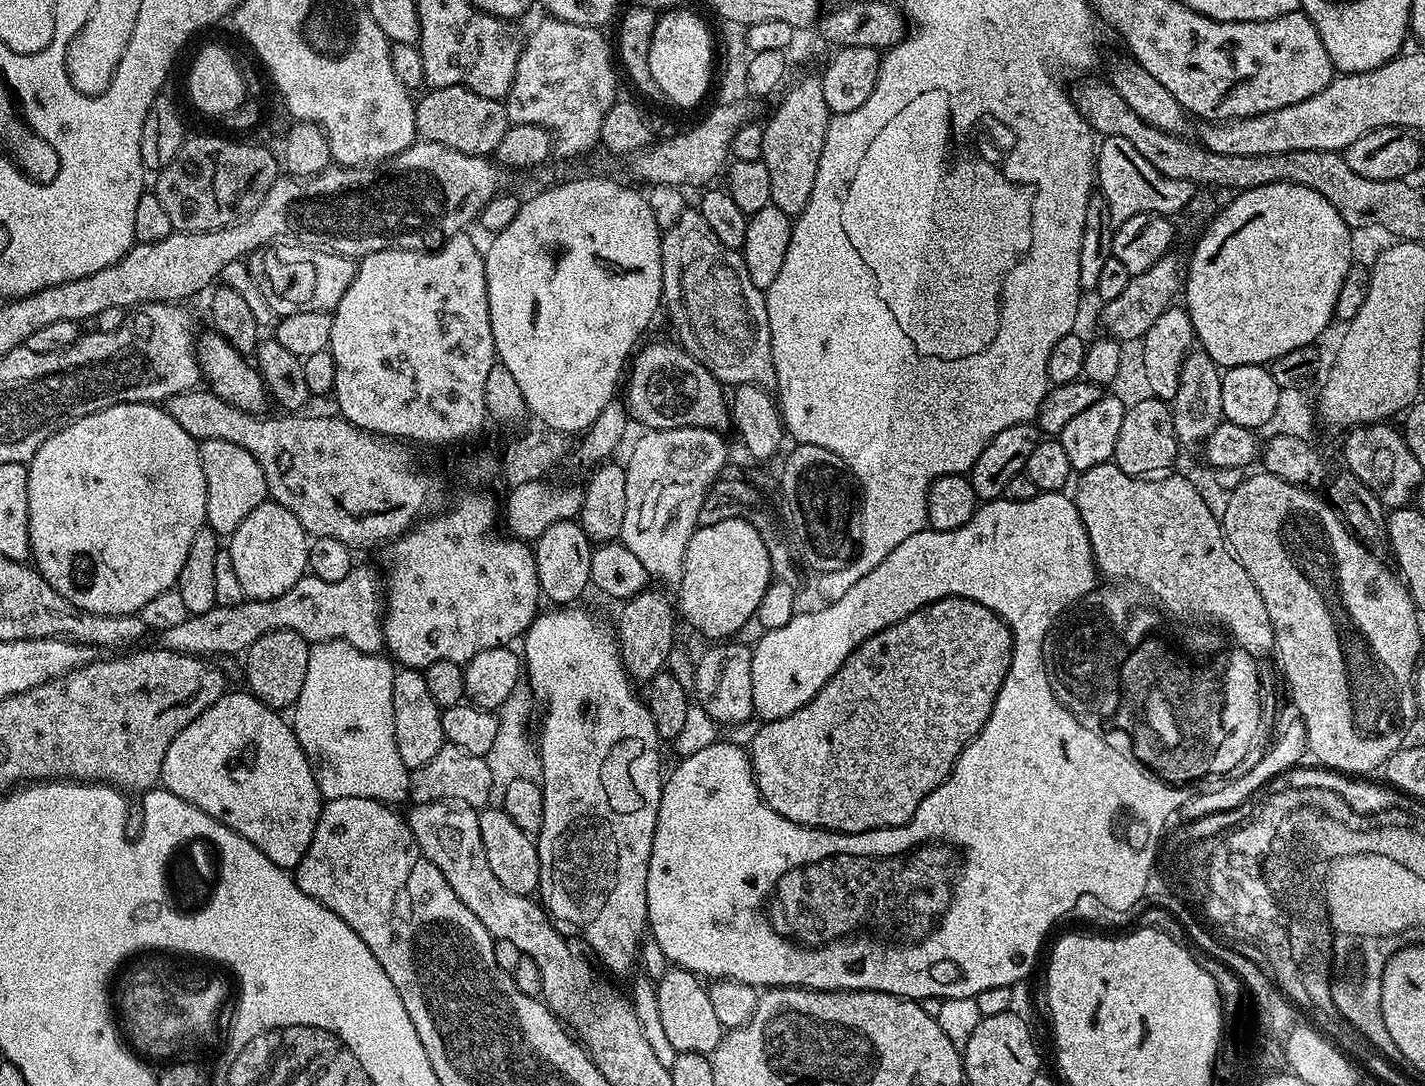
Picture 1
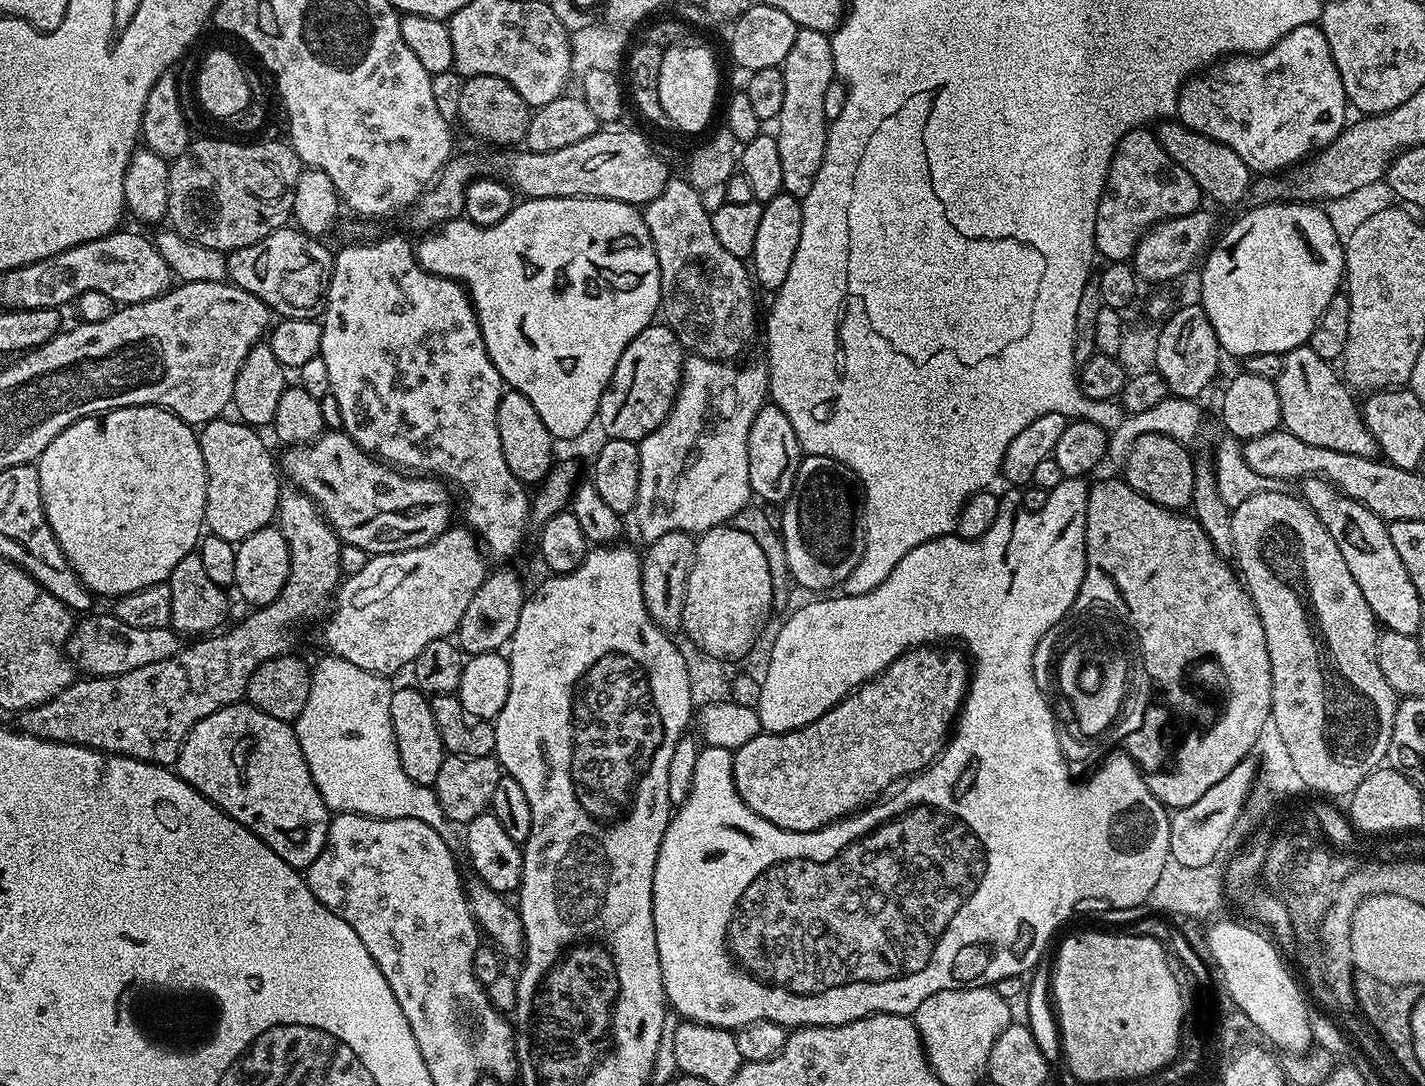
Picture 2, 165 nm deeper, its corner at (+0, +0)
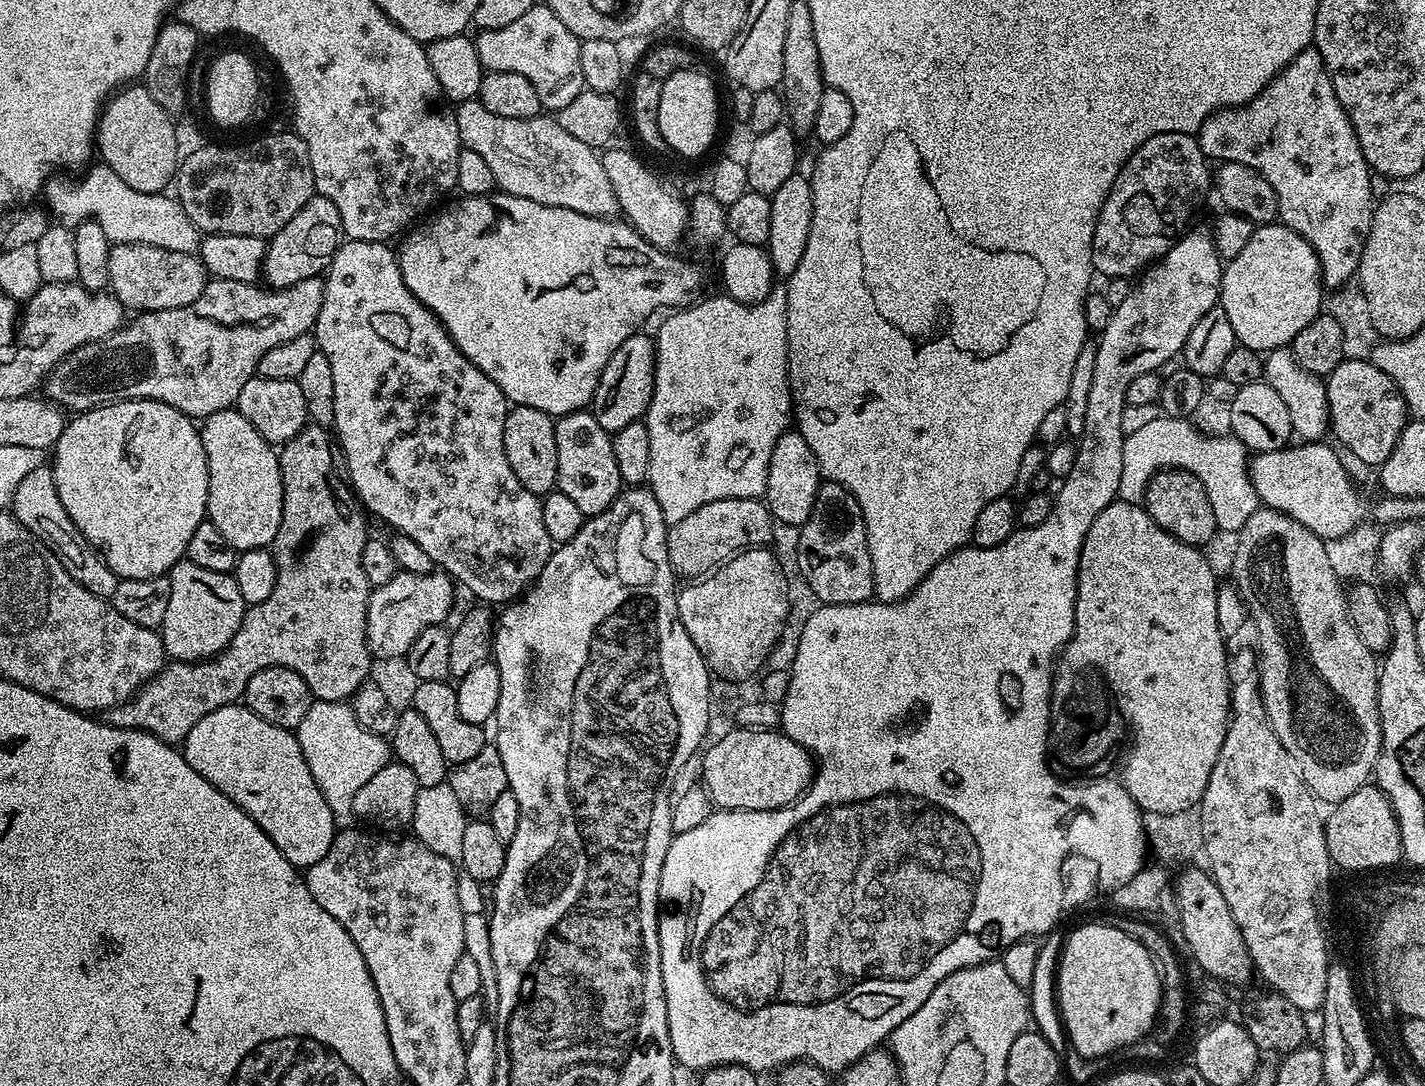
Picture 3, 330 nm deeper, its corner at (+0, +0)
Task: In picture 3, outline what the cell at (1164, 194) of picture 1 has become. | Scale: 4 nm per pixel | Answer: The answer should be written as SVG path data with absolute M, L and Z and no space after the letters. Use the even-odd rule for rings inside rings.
M1171 132L1170 134L1154 134L1146 142L1142 142L1142 146L1138 146L1138 150L1133 156L1122 166L1122 170L1118 174L1118 178L1114 178L1114 186L1108 191L1108 197L1103 206L1100 207L1100 213L1096 219L1094 226L1094 238L1092 239L1092 266L1097 273L1100 272L1104 276L1132 276L1135 277L1141 270L1147 269L1149 265L1160 259L1161 256L1167 254L1172 249L1172 245L1176 243L1178 237L1185 231L1184 223L1192 216L1192 211L1200 204L1200 199L1207 192L1210 192L1210 167L1209 161L1202 154L1199 139L1195 135L1187 132Z

